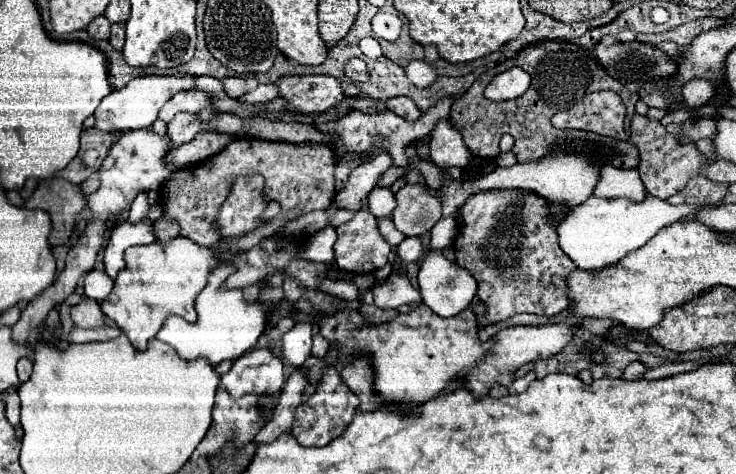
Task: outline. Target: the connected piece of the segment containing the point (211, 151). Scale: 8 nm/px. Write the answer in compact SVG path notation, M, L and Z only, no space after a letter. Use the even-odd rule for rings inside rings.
M204 133L200 137L196 137L192 143L178 147L176 151L170 151L168 159L170 165L190 165L190 163L198 163L202 159L208 159L208 155L216 155L216 151L220 151L220 147L224 147L224 143L228 143L228 139L232 139L232 135L220 135L220 133Z

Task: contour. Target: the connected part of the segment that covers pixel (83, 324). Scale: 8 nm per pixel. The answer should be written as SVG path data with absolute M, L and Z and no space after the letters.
M84 299L78 305L72 305L70 317L72 317L74 327L80 327L80 329L102 329L102 327L106 327L100 303L94 299Z

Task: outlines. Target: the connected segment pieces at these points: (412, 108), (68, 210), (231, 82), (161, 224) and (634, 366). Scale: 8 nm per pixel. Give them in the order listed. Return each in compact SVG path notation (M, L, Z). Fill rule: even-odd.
M392 97L388 99L388 109L400 115L406 121L418 121L422 111L416 107L416 103L410 97Z
M62 177L44 179L38 183L32 199L28 201L28 207L44 209L52 217L52 235L50 245L64 245L70 241L78 215L86 207L88 195L82 193L80 185L70 183Z
M224 77L222 85L224 85L224 91L228 93L228 97L232 97L232 99L238 99L246 93L246 81L242 77Z
M164 215L158 221L154 221L152 227L154 227L156 239L160 239L160 241L168 241L168 239L180 235L180 227L176 227L176 223L172 223L172 219L164 219Z
M636 361L636 363L630 363L626 369L624 369L624 379L640 379L642 375L644 375L644 371L646 371L646 367L640 363L640 361Z

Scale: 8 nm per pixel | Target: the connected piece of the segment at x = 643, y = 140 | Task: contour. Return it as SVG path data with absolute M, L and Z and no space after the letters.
M634 115L632 117L632 127L630 127L632 135L630 135L630 141L638 147L638 153L640 153L640 165L638 165L638 171L646 191L650 195L656 195L658 199L666 199L678 191L684 189L684 185L694 177L698 175L700 171L700 165L706 161L704 155L696 149L694 142L678 143L674 135L670 135L662 125L660 121L654 121L654 119L648 119L646 115Z

